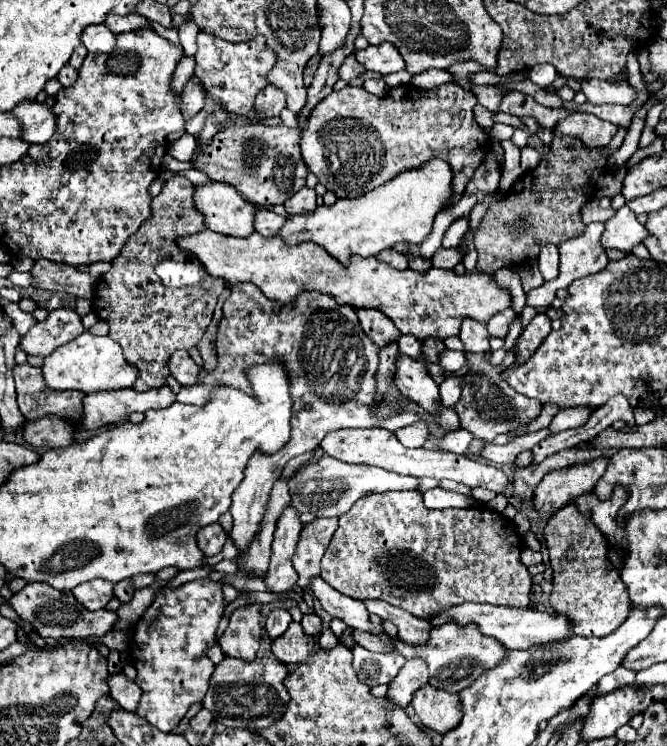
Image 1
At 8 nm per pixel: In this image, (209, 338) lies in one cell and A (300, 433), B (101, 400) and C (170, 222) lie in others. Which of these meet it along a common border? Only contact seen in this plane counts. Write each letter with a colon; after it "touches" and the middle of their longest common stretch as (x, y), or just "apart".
A: touches (222, 314)
B: apart
C: touches (212, 315)

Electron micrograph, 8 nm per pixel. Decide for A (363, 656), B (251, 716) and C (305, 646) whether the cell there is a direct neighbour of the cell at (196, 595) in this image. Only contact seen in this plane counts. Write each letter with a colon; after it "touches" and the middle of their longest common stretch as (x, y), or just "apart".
A: apart
B: touches (208, 683)
C: apart

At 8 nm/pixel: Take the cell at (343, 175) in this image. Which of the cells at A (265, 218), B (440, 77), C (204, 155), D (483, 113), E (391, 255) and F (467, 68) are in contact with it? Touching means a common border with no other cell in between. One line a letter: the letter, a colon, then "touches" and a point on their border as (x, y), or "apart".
A: apart
B: touches (433, 88)
C: touches (299, 142)
D: touches (476, 120)
E: apart
F: touches (461, 86)

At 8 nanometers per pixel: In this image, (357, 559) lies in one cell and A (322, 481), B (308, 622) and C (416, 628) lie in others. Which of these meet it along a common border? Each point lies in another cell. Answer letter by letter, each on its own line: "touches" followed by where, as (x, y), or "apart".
A: touches (376, 493)
B: apart
C: touches (395, 606)

